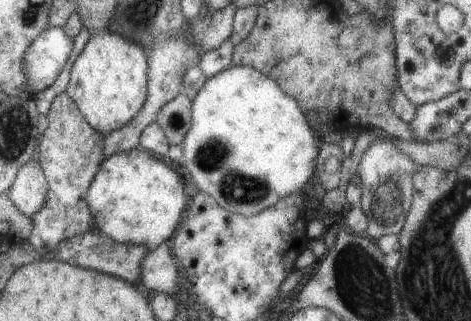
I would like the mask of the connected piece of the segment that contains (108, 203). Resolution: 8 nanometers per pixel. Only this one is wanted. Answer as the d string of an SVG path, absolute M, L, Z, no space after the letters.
M141 147L105 158L90 185L86 200L96 230L116 242L144 245L151 251L157 249L161 242L175 236L178 225L183 220L183 208L187 206L187 196L179 171L163 160L157 160Z

